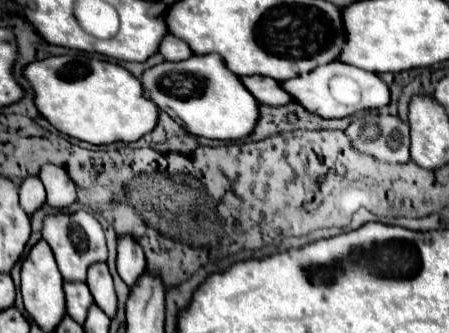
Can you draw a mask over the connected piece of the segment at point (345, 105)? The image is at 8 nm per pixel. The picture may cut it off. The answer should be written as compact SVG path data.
M341 62L315 68L305 76L281 82L281 86L285 88L285 92L289 92L289 96L293 96L293 102L301 104L305 110L315 112L321 118L345 118L369 108L381 108L387 106L391 98L387 84L379 80L377 74Z

